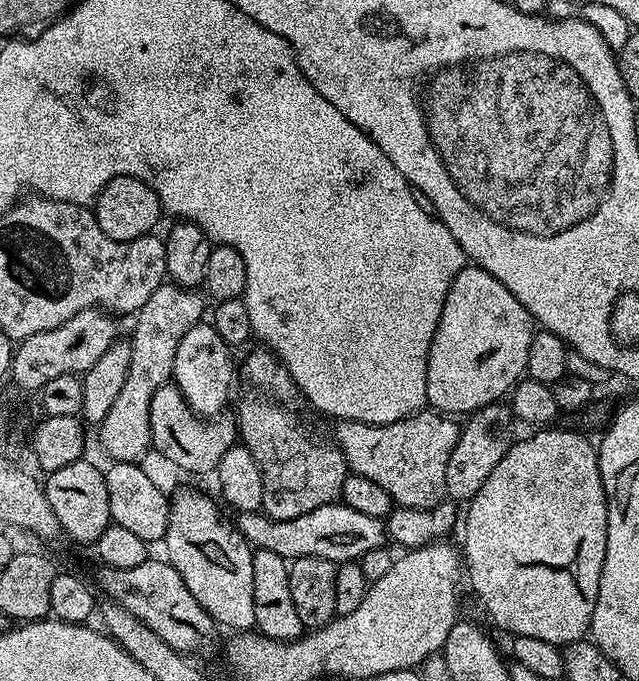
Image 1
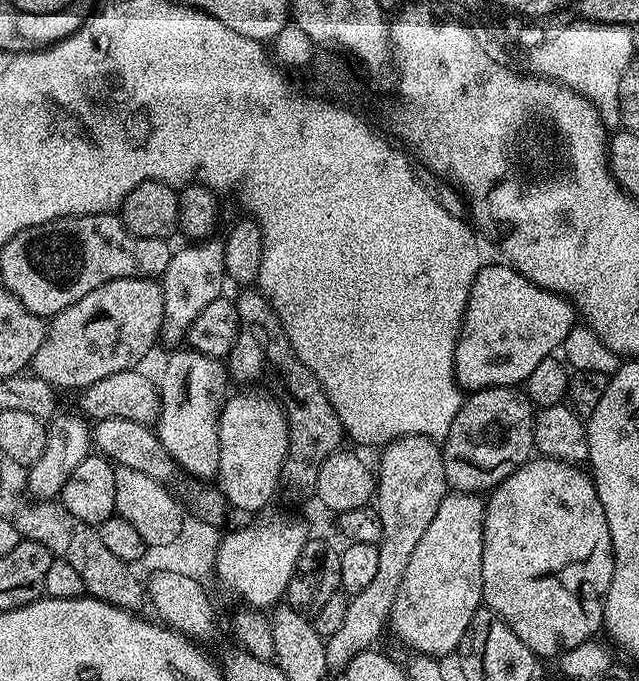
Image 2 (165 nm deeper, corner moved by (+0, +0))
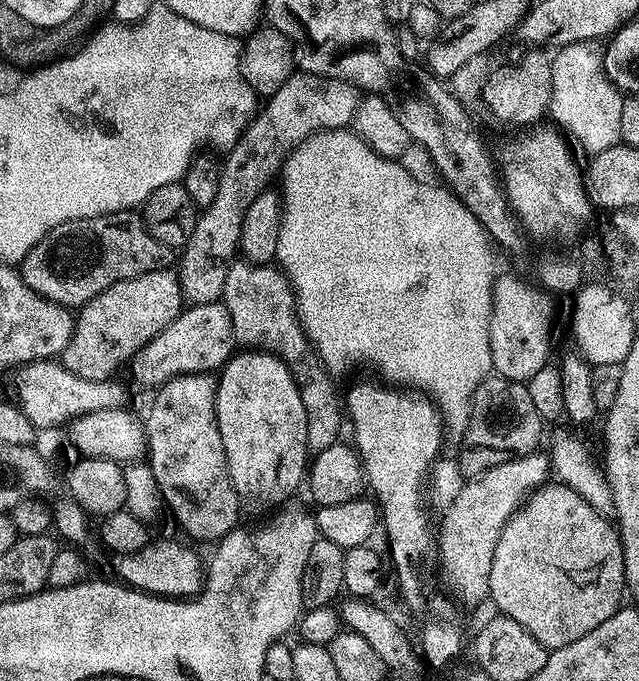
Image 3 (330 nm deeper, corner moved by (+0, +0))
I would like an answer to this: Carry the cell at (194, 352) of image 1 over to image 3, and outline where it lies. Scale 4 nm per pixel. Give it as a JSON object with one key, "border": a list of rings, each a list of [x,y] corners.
{"border":[[[211,372],[186,374],[155,389],[152,405],[148,408],[148,416],[144,420],[147,432],[146,459],[152,465],[154,478],[158,478],[158,486],[163,503],[176,515],[176,520],[196,540],[213,540],[219,542],[233,528],[241,523],[240,495],[234,490],[234,482],[230,478],[230,470],[226,462],[226,450],[222,446],[222,434],[216,421],[216,385],[217,377]]]}

